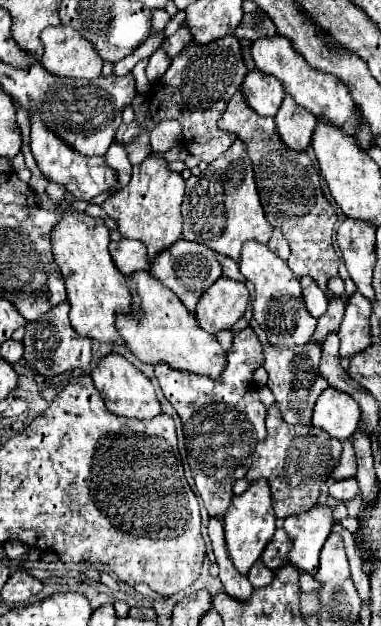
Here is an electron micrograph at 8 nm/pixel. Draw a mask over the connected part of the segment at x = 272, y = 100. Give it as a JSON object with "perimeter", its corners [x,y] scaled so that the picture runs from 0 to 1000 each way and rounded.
{"perimeter":[[[656,113],[635,133],[646,165],[682,184],[724,184],[745,158],[740,133],[688,113]]]}

